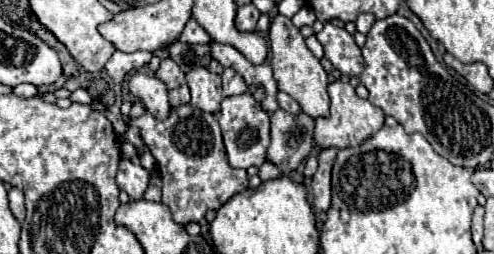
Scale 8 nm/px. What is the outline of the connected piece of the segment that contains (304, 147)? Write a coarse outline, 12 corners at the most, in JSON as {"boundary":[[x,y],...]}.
{"boundary":[[277,109],[267,159],[289,175],[309,157],[315,121]]}

